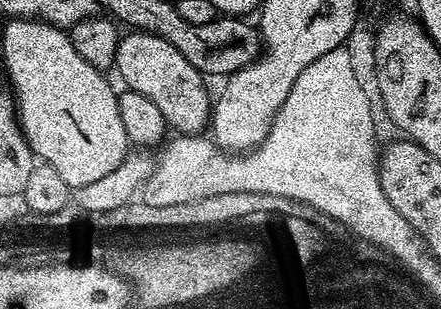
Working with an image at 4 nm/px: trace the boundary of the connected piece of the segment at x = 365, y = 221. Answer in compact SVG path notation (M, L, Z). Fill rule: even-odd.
M340 47L321 55L301 75L289 91L289 95L277 111L265 139L246 155L230 155L216 146L205 144L202 134L180 134L170 138L164 144L164 151L157 159L154 171L140 190L139 199L145 205L166 207L203 200L213 195L225 195L229 192L247 192L256 195L268 193L271 197L288 197L291 201L304 201L311 209L340 221L347 229L355 232L358 239L376 245L385 245L393 253L403 258L405 245L424 245L425 242L408 221L389 203L385 191L379 182L377 164L377 130L370 114L372 98L363 90L359 77L355 74L355 65L351 62L350 48Z

